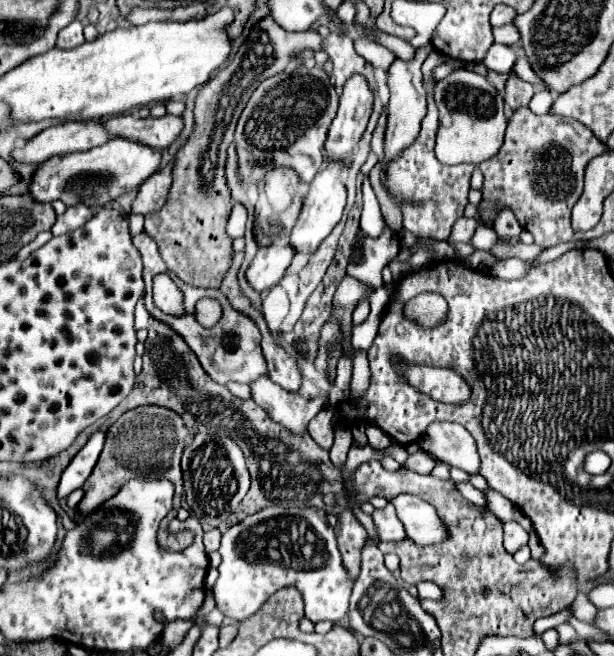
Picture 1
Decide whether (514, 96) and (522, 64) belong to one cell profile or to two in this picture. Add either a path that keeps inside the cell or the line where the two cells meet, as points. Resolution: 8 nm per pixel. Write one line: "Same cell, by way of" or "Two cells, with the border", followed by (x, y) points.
Two cells, with the border (511, 73), (514, 73), (516, 76), (522, 78), (522, 80), (528, 81), (530, 82), (530, 84), (535, 85), (537, 89)

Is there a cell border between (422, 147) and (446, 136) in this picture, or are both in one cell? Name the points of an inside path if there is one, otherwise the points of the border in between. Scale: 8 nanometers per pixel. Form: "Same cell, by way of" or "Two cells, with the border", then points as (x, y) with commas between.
Two cells, with the border (435, 83), (433, 95), (439, 110), (439, 124), (437, 125), (435, 148), (433, 149), (436, 158), (442, 164), (448, 166), (463, 163), (476, 166)

